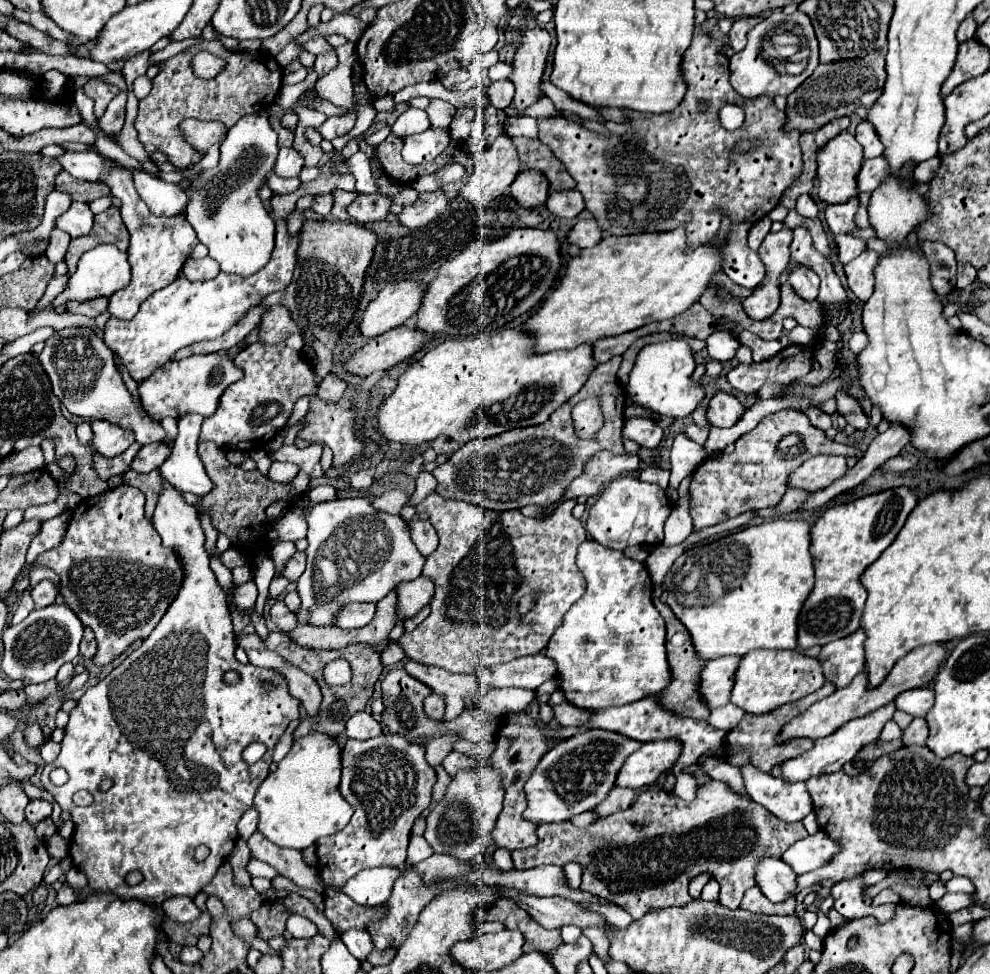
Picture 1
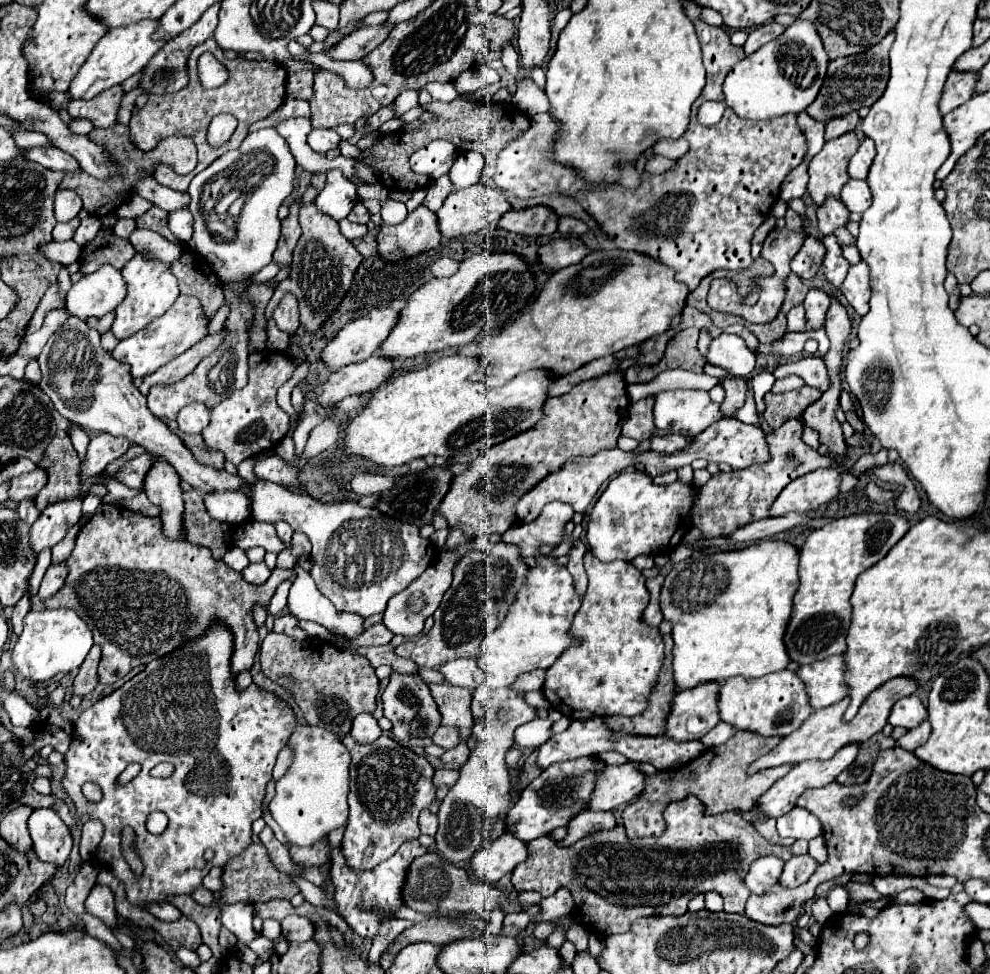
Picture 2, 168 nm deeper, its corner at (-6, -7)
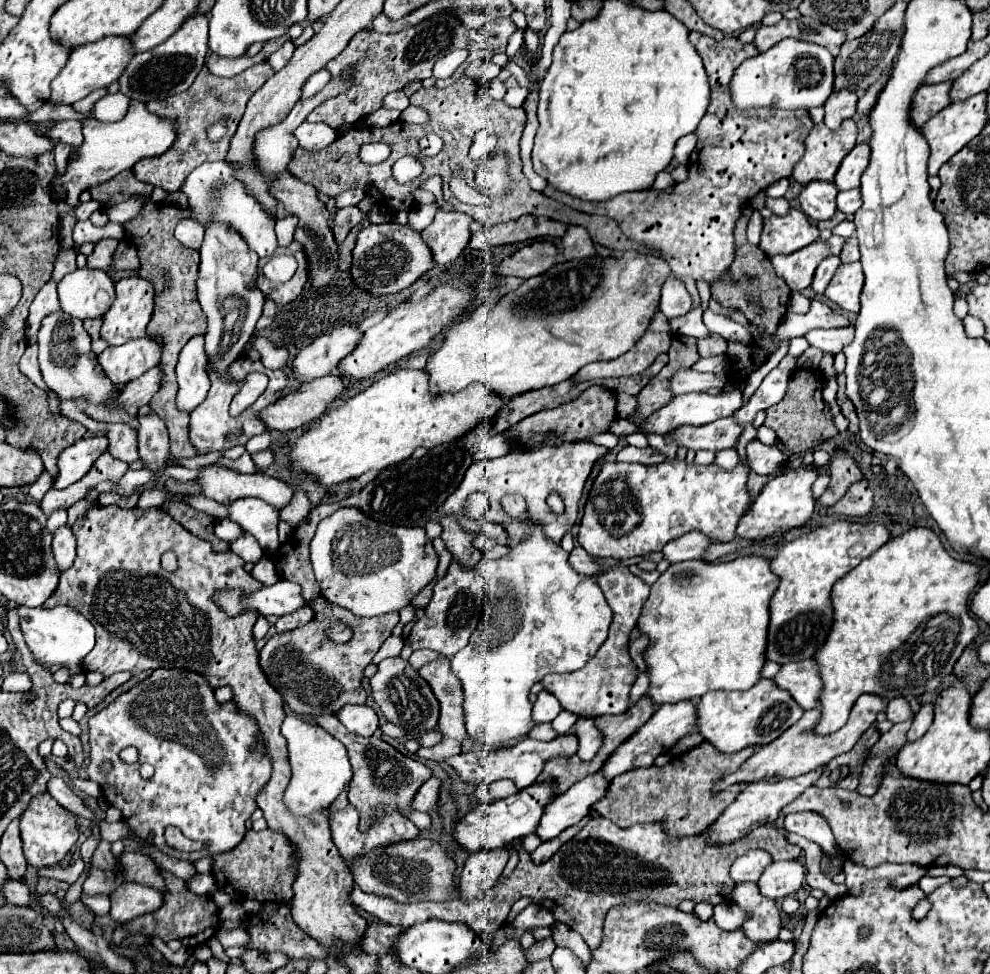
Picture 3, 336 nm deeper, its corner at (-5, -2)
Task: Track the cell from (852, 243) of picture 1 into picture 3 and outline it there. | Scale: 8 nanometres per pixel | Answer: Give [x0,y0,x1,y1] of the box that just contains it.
[810,256,840,294]

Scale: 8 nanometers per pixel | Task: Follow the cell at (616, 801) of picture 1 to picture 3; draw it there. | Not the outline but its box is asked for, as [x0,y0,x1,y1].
[530,816,592,864]

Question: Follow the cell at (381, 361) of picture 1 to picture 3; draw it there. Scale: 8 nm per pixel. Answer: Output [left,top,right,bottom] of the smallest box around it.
[258,374,346,432]

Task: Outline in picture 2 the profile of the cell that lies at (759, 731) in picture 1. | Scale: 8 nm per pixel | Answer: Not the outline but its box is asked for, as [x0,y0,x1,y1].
[623,731,793,837]

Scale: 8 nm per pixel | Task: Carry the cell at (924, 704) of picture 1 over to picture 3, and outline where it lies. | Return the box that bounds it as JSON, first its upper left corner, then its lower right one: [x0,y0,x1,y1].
[886,698,914,724]

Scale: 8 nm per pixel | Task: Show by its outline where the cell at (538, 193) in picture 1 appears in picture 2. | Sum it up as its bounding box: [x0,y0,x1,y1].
[499,207,557,235]

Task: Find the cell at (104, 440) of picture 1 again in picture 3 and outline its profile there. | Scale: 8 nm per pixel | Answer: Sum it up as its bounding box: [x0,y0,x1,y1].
[54,436,108,490]

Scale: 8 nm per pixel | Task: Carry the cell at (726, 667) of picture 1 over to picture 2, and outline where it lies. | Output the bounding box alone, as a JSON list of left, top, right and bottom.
[665,683,721,739]

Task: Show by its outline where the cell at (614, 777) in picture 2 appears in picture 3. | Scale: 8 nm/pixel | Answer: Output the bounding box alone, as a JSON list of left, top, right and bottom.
[534,772,608,842]

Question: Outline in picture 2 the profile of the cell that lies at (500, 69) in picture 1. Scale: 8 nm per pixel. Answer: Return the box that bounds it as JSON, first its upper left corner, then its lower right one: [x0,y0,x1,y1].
[453,65,500,94]

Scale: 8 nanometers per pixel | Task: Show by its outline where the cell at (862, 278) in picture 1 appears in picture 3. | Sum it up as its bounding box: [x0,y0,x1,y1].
[824,262,864,312]

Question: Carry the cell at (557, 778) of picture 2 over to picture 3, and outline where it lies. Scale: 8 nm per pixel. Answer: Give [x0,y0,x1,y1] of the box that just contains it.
[452,784,556,852]

